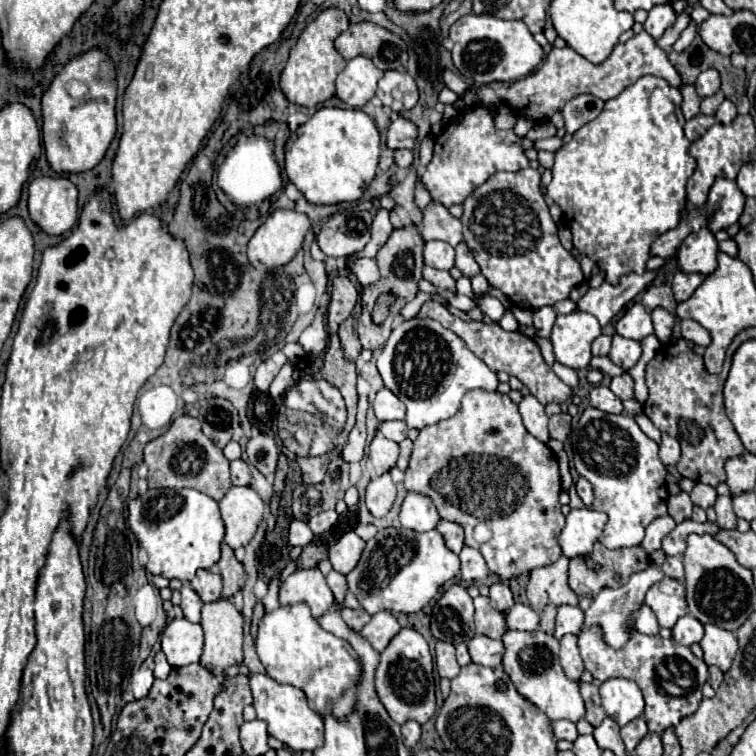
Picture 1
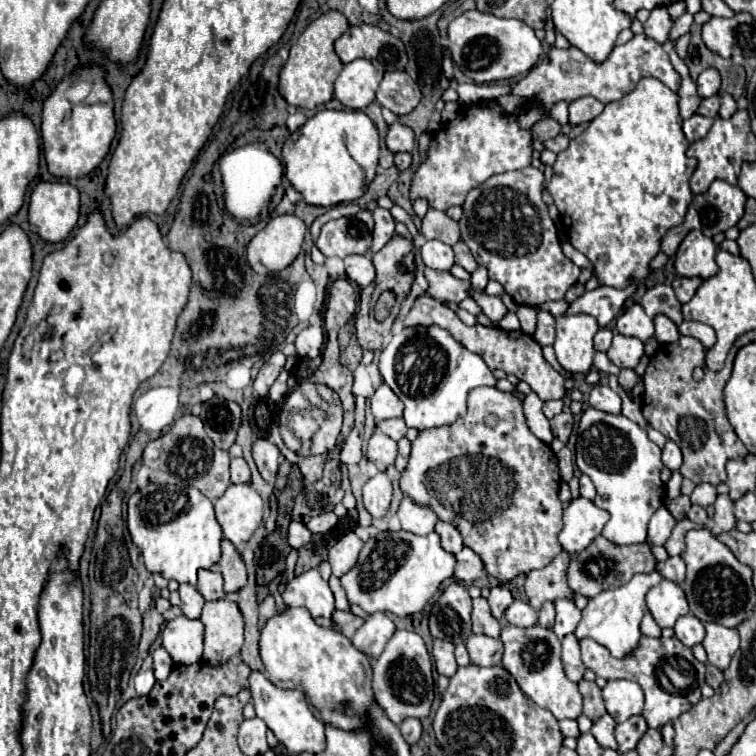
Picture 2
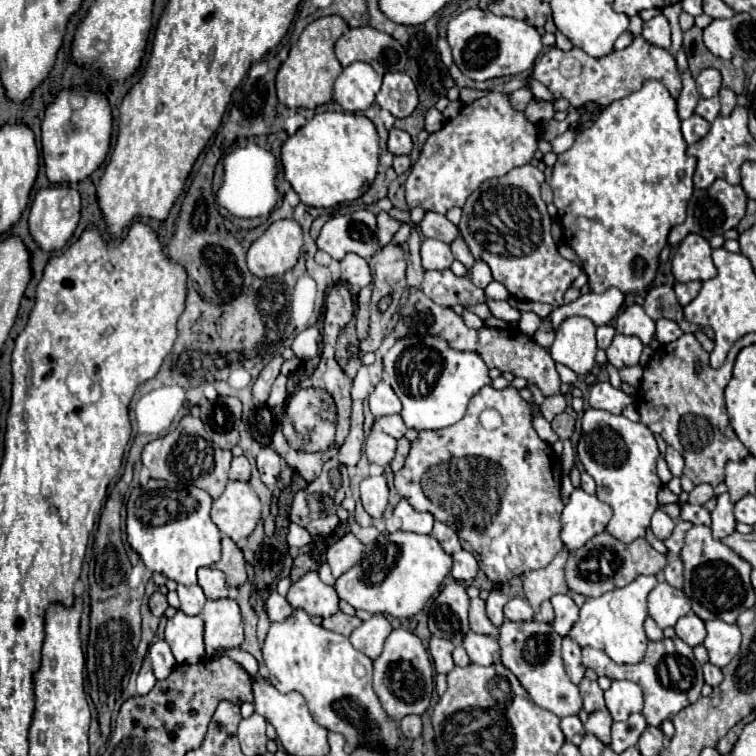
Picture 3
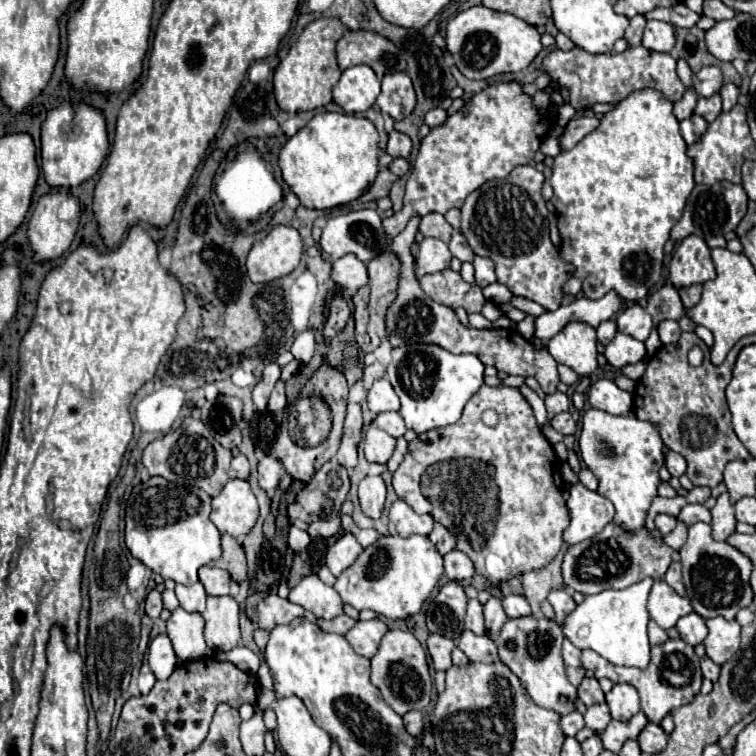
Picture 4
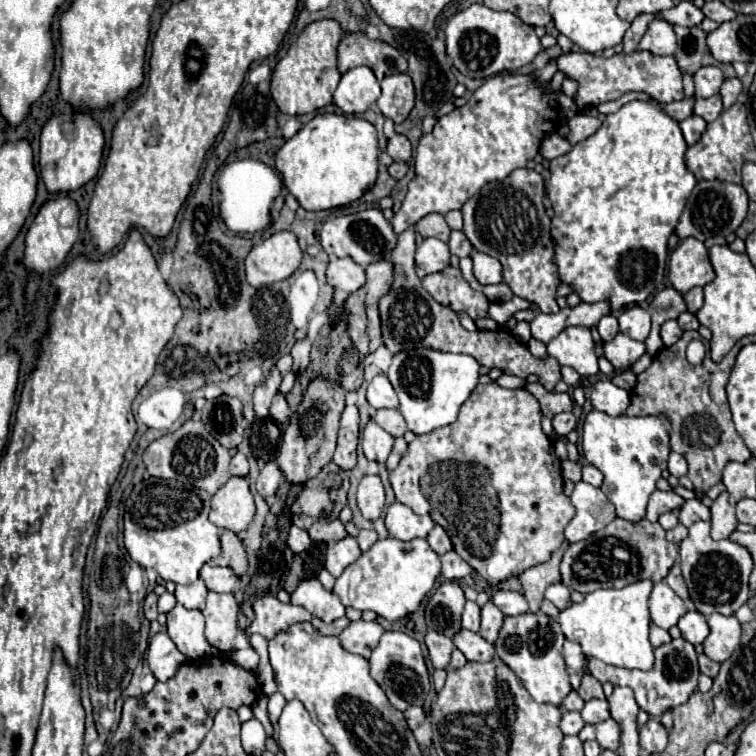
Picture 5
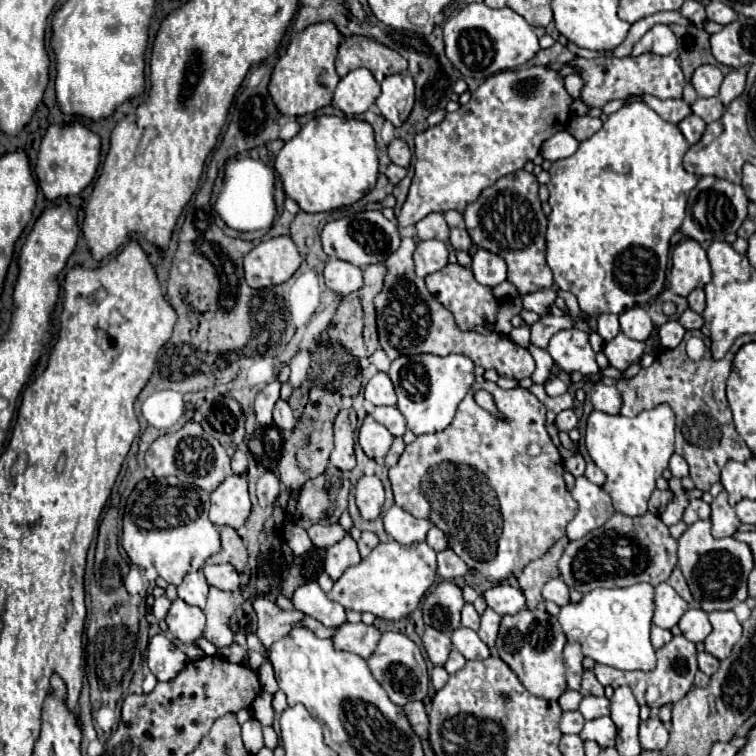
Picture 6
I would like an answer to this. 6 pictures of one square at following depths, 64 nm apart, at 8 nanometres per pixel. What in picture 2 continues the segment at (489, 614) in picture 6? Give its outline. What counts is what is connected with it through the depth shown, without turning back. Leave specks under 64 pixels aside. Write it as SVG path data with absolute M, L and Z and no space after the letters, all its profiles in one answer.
M494 586L494 588L490 588L488 602L490 602L492 614L500 620L500 618L504 616L504 610L512 604L512 594L510 594L510 590L504 588L504 586Z

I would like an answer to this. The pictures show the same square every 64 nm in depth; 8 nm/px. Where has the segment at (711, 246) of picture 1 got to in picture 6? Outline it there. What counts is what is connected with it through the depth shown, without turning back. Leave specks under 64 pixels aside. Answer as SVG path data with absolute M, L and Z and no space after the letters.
M684 238L672 252L670 288L678 296L688 296L694 288L704 288L712 280L706 250L692 238Z

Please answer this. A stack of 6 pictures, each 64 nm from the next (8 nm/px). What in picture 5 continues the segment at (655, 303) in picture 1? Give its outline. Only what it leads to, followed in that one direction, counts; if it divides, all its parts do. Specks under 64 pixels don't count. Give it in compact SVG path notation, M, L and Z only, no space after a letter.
M666 286L664 290L660 290L652 298L648 312L652 316L652 328L660 330L660 326L666 320L678 318L682 312L686 312L686 304L684 304L684 298L682 298L680 292L676 292L672 286Z

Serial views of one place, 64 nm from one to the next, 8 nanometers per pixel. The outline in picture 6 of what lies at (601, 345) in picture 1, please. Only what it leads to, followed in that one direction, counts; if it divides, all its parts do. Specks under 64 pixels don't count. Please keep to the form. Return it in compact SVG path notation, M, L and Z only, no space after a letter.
M600 314L600 318L598 318L598 334L608 342L608 340L612 340L618 332L620 332L618 316L616 316L616 314Z

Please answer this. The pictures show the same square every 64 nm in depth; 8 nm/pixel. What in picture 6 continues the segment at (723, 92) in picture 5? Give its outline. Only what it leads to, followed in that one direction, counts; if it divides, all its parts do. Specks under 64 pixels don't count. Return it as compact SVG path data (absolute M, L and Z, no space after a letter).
M732 70L724 78L724 82L720 86L720 100L724 106L728 106L734 98L738 98L744 92L744 82L746 82L746 74L742 74L738 70Z

